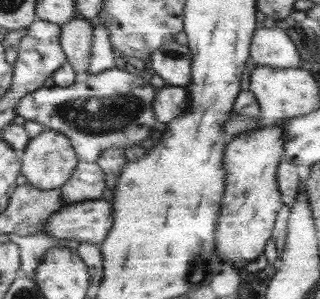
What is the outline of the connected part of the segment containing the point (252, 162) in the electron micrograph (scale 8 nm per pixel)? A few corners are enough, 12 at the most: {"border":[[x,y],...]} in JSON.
{"border":[[281,125],[230,138],[214,240],[243,272],[281,195]]}

